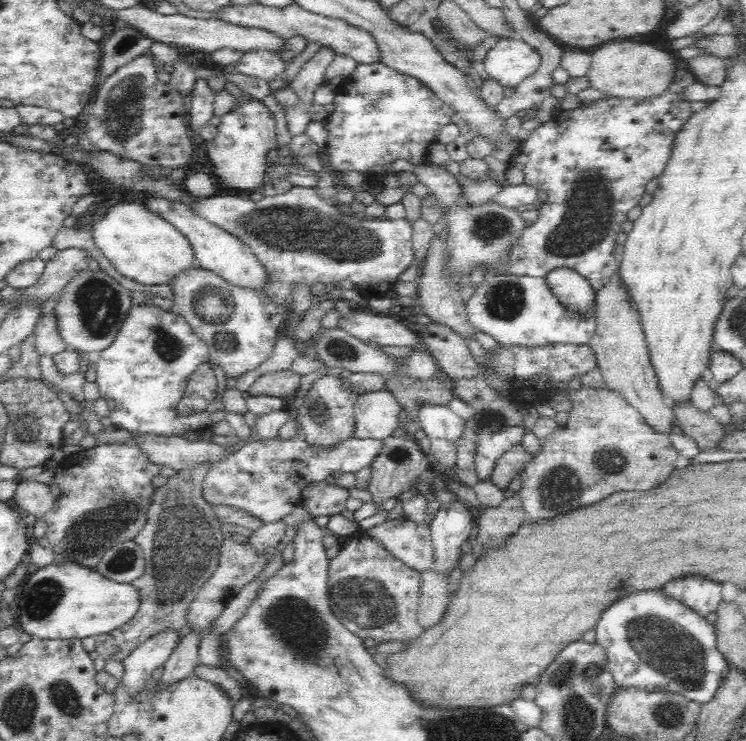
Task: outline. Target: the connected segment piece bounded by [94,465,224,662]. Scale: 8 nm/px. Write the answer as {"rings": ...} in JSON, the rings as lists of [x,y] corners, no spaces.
{"rings":[[[210,465],[178,471],[168,483],[156,487],[148,506],[146,524],[136,536],[145,560],[145,571],[131,582],[140,593],[140,606],[134,618],[105,636],[96,636],[95,650],[102,660],[123,662],[145,640],[166,629],[179,631],[186,622],[189,604],[216,570],[223,544],[219,518],[202,497],[203,481]]]}

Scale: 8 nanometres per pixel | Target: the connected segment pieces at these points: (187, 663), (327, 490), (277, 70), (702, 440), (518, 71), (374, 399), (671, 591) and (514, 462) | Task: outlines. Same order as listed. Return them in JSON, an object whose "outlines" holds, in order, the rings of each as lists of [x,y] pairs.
{"outlines":[[[[190,631],[183,636],[170,658],[163,664],[163,675],[158,681],[161,684],[174,684],[192,675],[198,663],[198,646],[200,646],[200,631]]],[[[325,482],[308,484],[301,490],[302,505],[314,518],[338,515],[345,510],[348,497],[348,489]]],[[[256,50],[246,52],[242,61],[232,70],[270,82],[276,80],[286,69],[287,65],[280,56],[270,53],[269,50]]],[[[690,400],[671,406],[674,417],[678,420],[678,427],[682,429],[683,434],[696,441],[700,452],[720,447],[722,438],[729,430],[725,430],[709,412],[698,410]]],[[[498,38],[485,59],[485,69],[489,77],[502,86],[517,87],[541,64],[538,52],[522,39]]],[[[388,389],[359,394],[353,409],[355,438],[384,441],[393,436],[404,419],[404,411]]],[[[688,576],[668,582],[664,586],[664,592],[706,617],[711,612],[716,612],[721,602],[721,588],[718,582],[710,582],[702,576]]],[[[521,444],[515,445],[498,460],[490,481],[504,490],[534,458],[535,456],[528,453]]]]}

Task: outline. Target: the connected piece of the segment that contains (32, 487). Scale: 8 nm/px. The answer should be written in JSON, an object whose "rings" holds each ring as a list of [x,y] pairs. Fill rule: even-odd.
{"rings":[[[35,481],[18,483],[14,500],[15,508],[24,515],[32,514],[37,519],[42,517],[54,506],[55,498],[48,484]]]}

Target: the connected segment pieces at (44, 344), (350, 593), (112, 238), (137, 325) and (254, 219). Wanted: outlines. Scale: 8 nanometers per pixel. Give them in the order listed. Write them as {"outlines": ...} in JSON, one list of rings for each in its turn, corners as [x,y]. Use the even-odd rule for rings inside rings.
{"outlines":[[[[52,311],[39,318],[33,335],[35,336],[35,350],[39,355],[54,356],[68,348],[58,330],[56,315]]],[[[364,530],[344,542],[335,557],[329,559],[327,576],[331,610],[339,621],[360,638],[372,638],[374,642],[408,642],[418,638],[423,632],[418,626],[419,596],[421,595],[421,576],[417,570],[412,570],[397,558],[386,553],[378,541],[368,537]]],[[[120,202],[107,209],[98,220],[91,221],[90,226],[98,250],[122,276],[136,281],[138,285],[169,284],[178,274],[197,266],[190,241],[165,218],[138,202]]],[[[153,304],[134,305],[126,315],[114,342],[106,347],[106,350],[100,351],[100,358],[96,362],[95,384],[99,388],[99,396],[108,403],[110,409],[108,415],[112,425],[129,433],[160,437],[196,437],[197,431],[204,430],[205,427],[211,428],[212,414],[224,410],[223,396],[230,386],[220,366],[210,364],[218,383],[215,403],[210,404],[203,412],[187,416],[178,415],[177,410],[180,400],[184,397],[190,375],[201,364],[210,364],[209,348],[201,338],[198,338],[182,315],[163,310]]],[[[298,186],[290,188],[286,194],[265,196],[258,202],[253,202],[248,195],[222,194],[199,199],[189,208],[192,213],[233,234],[252,249],[268,273],[268,286],[263,292],[274,303],[288,308],[292,304],[293,286],[298,283],[320,290],[323,287],[335,288],[340,281],[349,280],[369,300],[390,293],[398,276],[413,264],[411,223],[406,219],[368,219],[361,215],[355,216],[348,210],[340,212],[337,206],[322,200],[318,193],[313,188]]]]}

